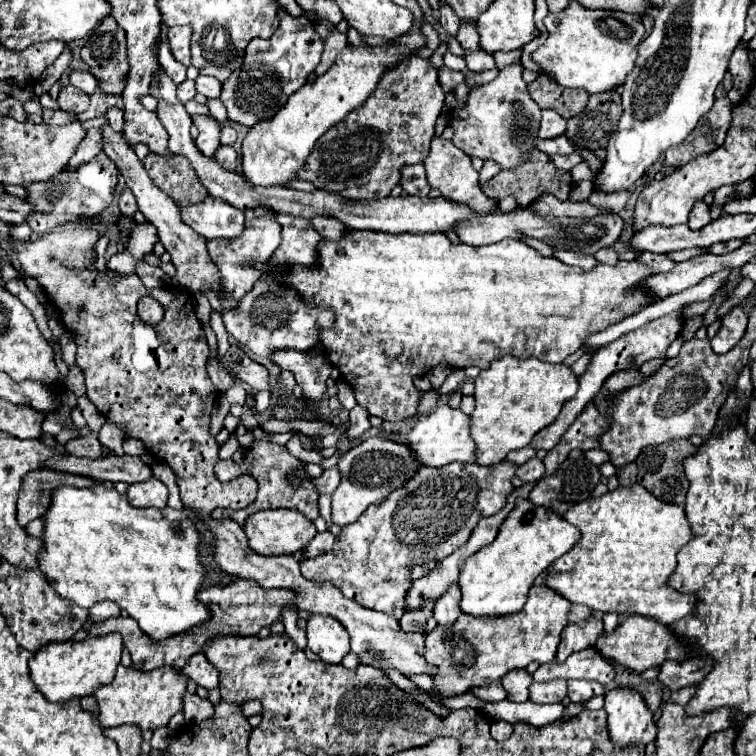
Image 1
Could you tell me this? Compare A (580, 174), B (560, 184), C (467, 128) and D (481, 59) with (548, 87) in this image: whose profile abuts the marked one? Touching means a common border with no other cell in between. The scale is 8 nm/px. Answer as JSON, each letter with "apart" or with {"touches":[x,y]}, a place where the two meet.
{"A":"apart","B":"apart","C":{"touches":[531,97]},"D":"apart"}

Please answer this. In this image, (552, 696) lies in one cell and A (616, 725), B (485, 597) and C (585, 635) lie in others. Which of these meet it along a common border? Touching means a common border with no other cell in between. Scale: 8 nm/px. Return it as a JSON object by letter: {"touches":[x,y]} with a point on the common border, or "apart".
{"A":"apart","B":"apart","C":"apart"}

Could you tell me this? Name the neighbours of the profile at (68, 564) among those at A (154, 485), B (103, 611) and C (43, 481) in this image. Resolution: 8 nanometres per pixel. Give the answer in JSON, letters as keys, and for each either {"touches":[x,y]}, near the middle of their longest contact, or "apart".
{"A":{"touches":[142,507]},"B":{"touches":[106,600]},"C":{"touches":[64,485]}}

